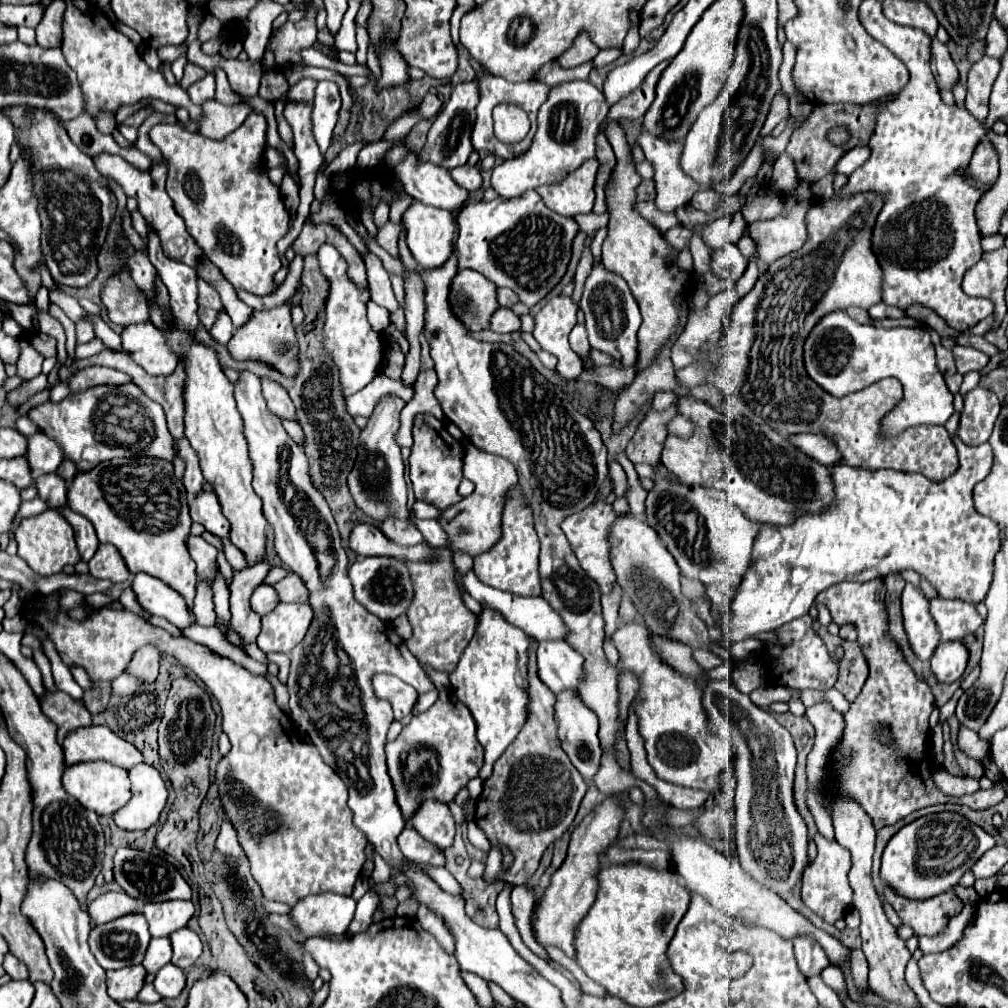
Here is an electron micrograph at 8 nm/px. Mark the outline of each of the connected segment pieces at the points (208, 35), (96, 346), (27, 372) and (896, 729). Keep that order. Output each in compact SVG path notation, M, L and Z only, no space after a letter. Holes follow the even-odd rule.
M209 13L199 27L198 40L200 43L204 43L205 41L218 36L222 29L223 24L215 16Z
M92 343L92 344L78 344L75 348L76 357L83 359L90 357L104 349L103 343Z
M22 332L18 342L20 342L20 356L18 356L18 362L16 362L16 374L22 380L32 380L34 376L38 376L42 372L44 356L34 350L26 332Z
M842 582L836 586L826 588L818 594L816 602L824 604L830 614L832 622L842 624L856 624L858 628L858 642L870 650L864 650L866 660L870 664L870 678L866 680L862 692L852 702L850 710L844 714L846 730L842 736L842 744L834 752L834 774L840 782L840 788L854 796L856 802L868 812L874 822L874 828L882 828L888 824L896 824L904 816L914 810L932 804L966 804L974 810L984 810L998 804L1006 792L1002 780L996 780L992 788L978 790L972 796L946 796L942 794L936 784L930 780L932 764L928 764L930 744L928 744L928 718L934 710L934 696L928 684L922 684L912 668L904 662L898 646L886 634L888 632L888 618L884 608L884 582ZM878 724L888 724L896 738L894 746L882 746L872 738L872 730Z

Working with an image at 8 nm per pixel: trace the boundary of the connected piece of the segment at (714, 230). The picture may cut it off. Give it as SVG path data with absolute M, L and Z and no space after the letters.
M726 216L714 220L712 224L708 224L704 230L702 230L702 238L706 244L714 246L714 248L722 248L726 242L728 242L728 229L731 223L731 219Z

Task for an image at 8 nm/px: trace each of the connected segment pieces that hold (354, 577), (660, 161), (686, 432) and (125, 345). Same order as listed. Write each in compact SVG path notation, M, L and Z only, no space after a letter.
M372 556L372 558L356 558L356 562L348 568L348 578L354 588L354 598L380 620L392 622L396 616L404 614L410 598L412 598L412 584L406 572L406 566L388 556Z
M646 130L638 138L646 160L650 160L654 168L654 184L656 184L656 208L660 212L674 212L678 206L688 204L690 198L700 190L700 186L690 180L678 160L682 154L682 142L668 142L664 138L652 136Z
M674 416L674 420L670 420L670 424L668 424L668 432L678 434L678 436L690 436L692 424L690 424L690 420L686 420L682 416Z
M130 324L122 330L122 350L152 376L170 376L178 366L178 356L170 352L162 332L150 324Z

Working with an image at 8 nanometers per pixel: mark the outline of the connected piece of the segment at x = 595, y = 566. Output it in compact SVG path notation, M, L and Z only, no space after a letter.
M600 500L600 502L594 502L592 506L588 506L584 512L572 514L562 522L562 530L564 530L566 538L568 538L580 566L586 570L586 574L594 582L598 582L602 594L610 592L610 586L616 580L610 558L608 558L608 530L610 530L610 524L614 522L614 518L616 516L614 516L612 506L608 506L604 500Z

